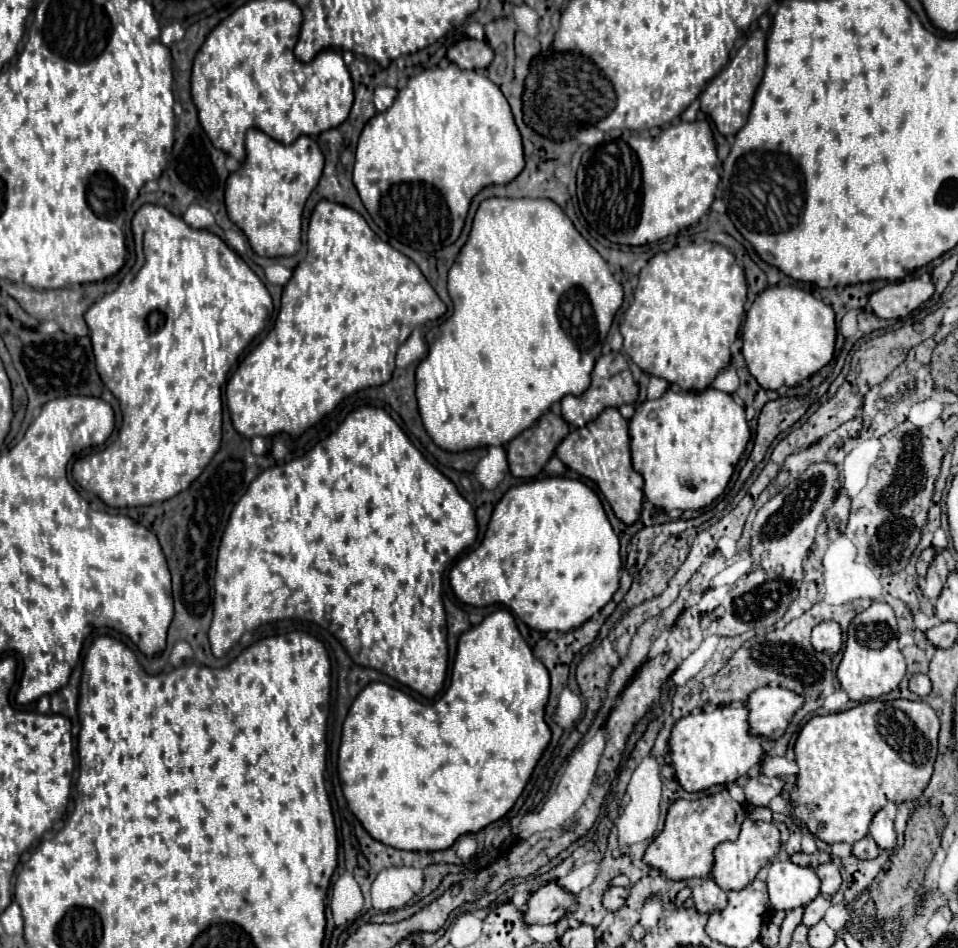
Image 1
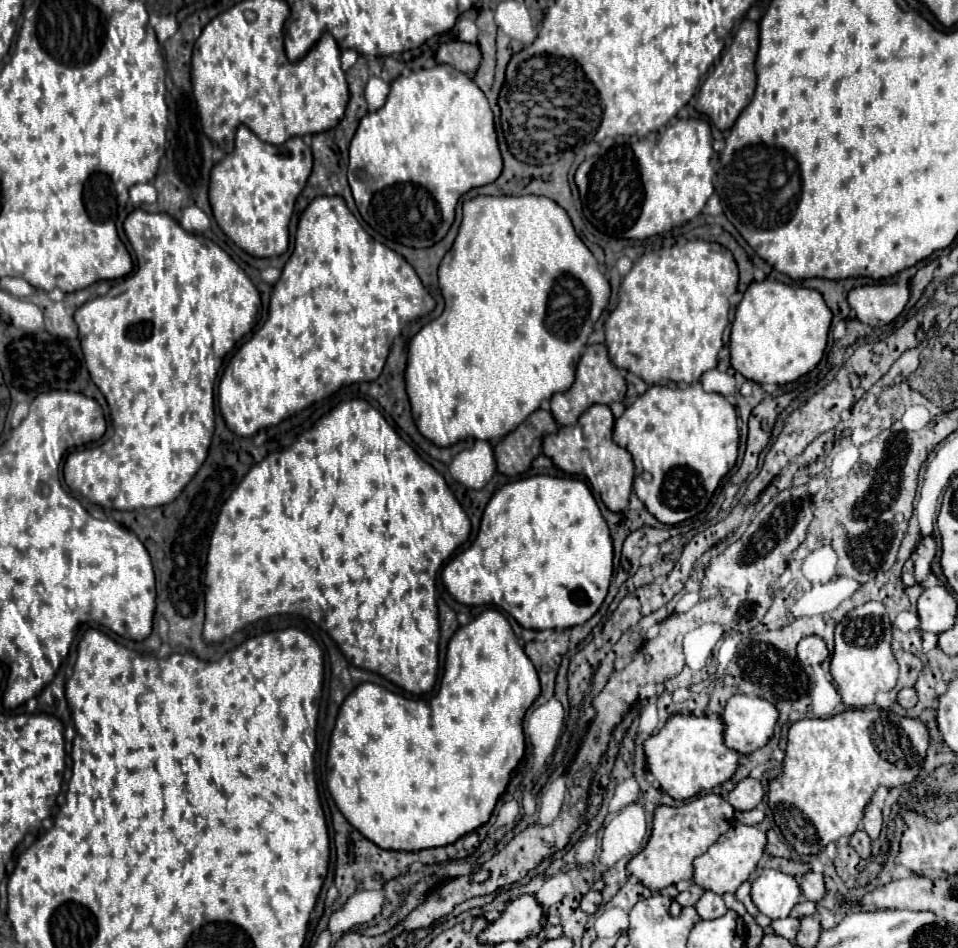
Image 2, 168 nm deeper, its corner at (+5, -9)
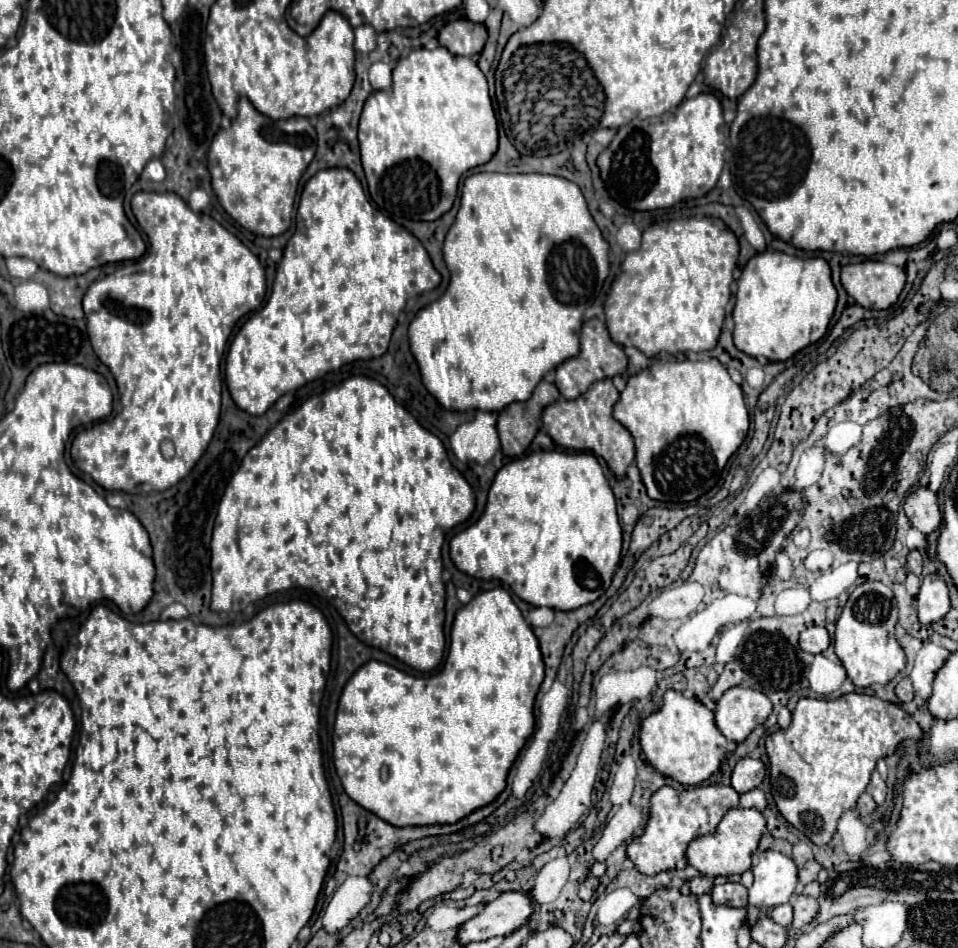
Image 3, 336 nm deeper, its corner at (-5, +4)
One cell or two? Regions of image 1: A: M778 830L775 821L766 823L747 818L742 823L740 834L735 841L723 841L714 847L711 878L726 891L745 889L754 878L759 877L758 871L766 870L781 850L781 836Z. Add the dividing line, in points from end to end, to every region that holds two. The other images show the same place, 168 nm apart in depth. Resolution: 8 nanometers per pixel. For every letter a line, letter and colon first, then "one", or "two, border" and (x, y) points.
A: one

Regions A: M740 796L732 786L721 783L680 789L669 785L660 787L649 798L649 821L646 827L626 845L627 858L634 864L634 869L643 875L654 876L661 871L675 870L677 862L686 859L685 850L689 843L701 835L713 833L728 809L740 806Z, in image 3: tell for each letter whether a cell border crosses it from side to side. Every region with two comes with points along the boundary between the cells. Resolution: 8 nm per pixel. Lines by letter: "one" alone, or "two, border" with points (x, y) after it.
A: one

